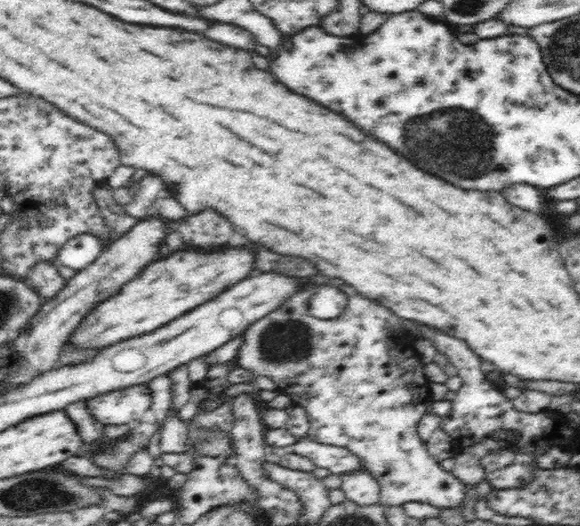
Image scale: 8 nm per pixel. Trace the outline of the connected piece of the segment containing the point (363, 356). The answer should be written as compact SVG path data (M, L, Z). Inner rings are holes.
M311 286L289 296L279 310L249 326L243 332L244 343L237 350L235 366L253 372L254 376L269 377L275 382L276 390L287 394L294 406L305 408L310 422L306 438L345 447L357 455L362 466L377 479L383 506L425 502L440 510L461 509L469 487L442 469L435 457L427 453L426 441L417 430L418 420L430 410L430 382L425 376L425 364L414 349L415 338L405 330L405 322L377 302L363 298L351 286L341 286L341 292L349 294L349 302L339 316L329 320L315 318L308 309L308 300L315 292L317 288Z

